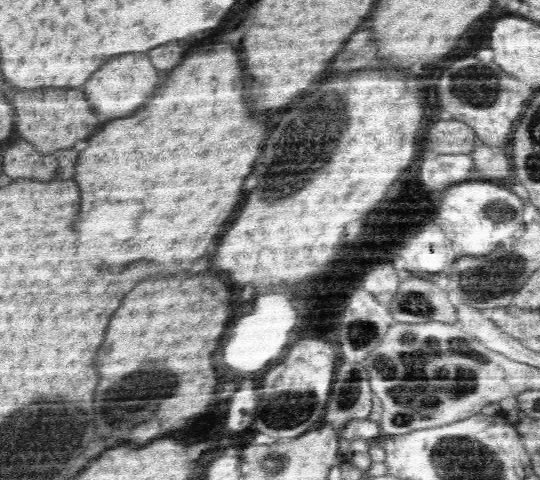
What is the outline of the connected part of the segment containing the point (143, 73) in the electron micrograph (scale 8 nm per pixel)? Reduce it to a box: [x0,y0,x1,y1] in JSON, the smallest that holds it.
[84,54,158,118]

